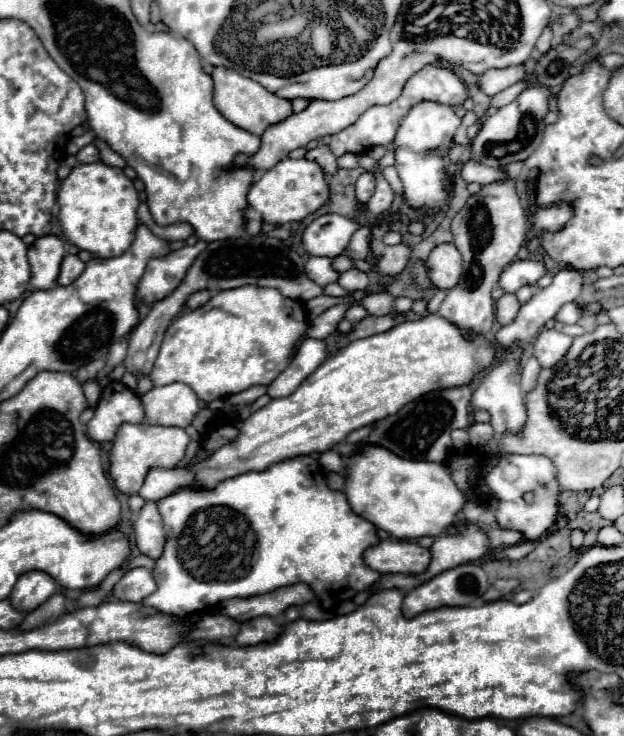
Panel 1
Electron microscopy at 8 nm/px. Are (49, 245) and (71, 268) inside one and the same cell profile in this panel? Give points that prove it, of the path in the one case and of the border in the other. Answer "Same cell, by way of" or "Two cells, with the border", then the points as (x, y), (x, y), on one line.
Two cells, with the border (56, 285), (56, 281), (59, 277), (60, 267), (63, 258), (66, 256), (67, 253)

